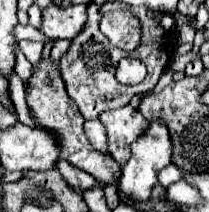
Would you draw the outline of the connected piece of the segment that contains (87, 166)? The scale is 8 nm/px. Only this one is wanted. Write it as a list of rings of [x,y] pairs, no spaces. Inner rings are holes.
[[[41,57],[33,65],[33,75],[29,77],[27,83],[29,83],[27,85],[27,107],[29,107],[29,113],[31,113],[33,121],[37,123],[37,127],[49,131],[55,137],[55,141],[59,145],[59,157],[69,161],[69,163],[73,163],[81,171],[89,173],[101,185],[117,185],[117,193],[119,193],[121,165],[117,161],[113,161],[109,155],[93,149],[93,145],[87,141],[87,137],[83,133],[83,121],[85,119],[79,113],[77,105],[67,97],[59,65],[51,57]]]

